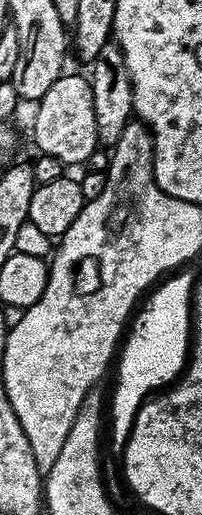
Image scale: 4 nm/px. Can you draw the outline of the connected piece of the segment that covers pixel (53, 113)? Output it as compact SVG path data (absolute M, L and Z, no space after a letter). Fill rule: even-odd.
M65 72L54 85L42 96L35 107L36 119L32 122L32 138L36 141L40 154L54 156L65 167L72 168L79 162L84 162L95 150L98 150L96 140L96 125L94 124L94 96L92 83L80 74Z

